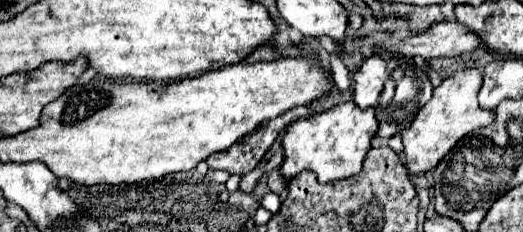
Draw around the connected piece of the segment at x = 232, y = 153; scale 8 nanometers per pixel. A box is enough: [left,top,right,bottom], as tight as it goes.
[206,107,310,175]

